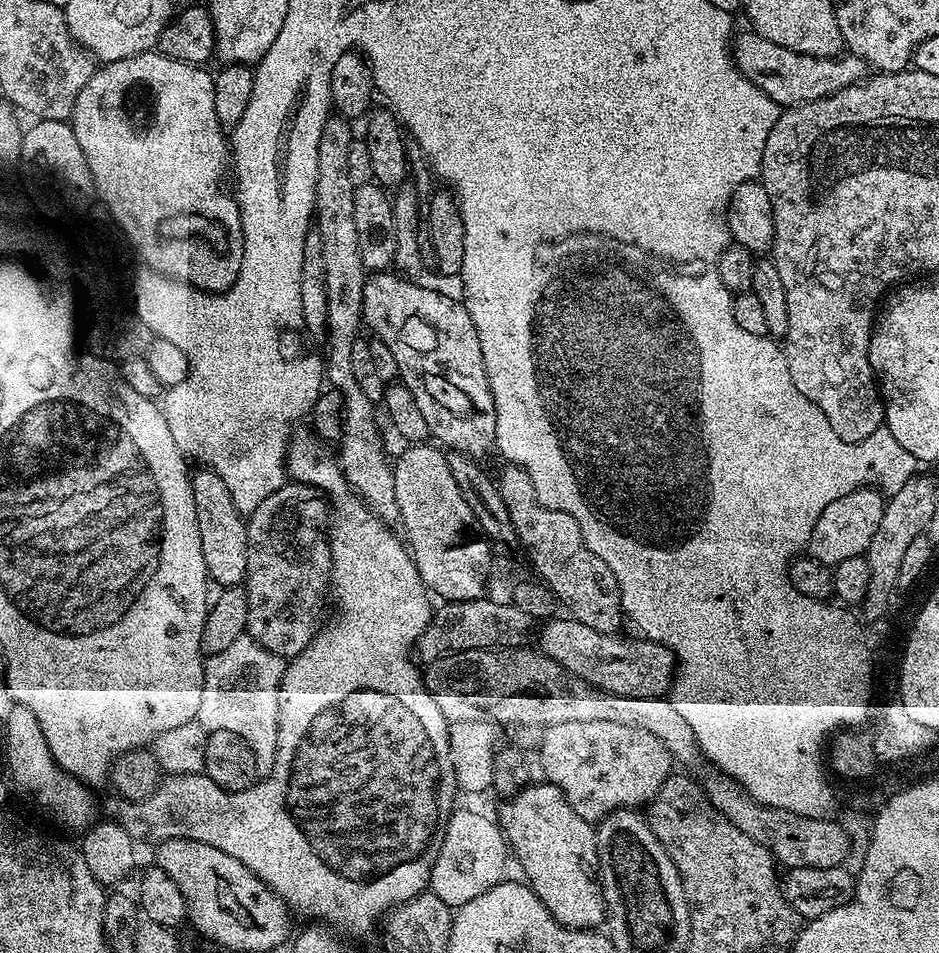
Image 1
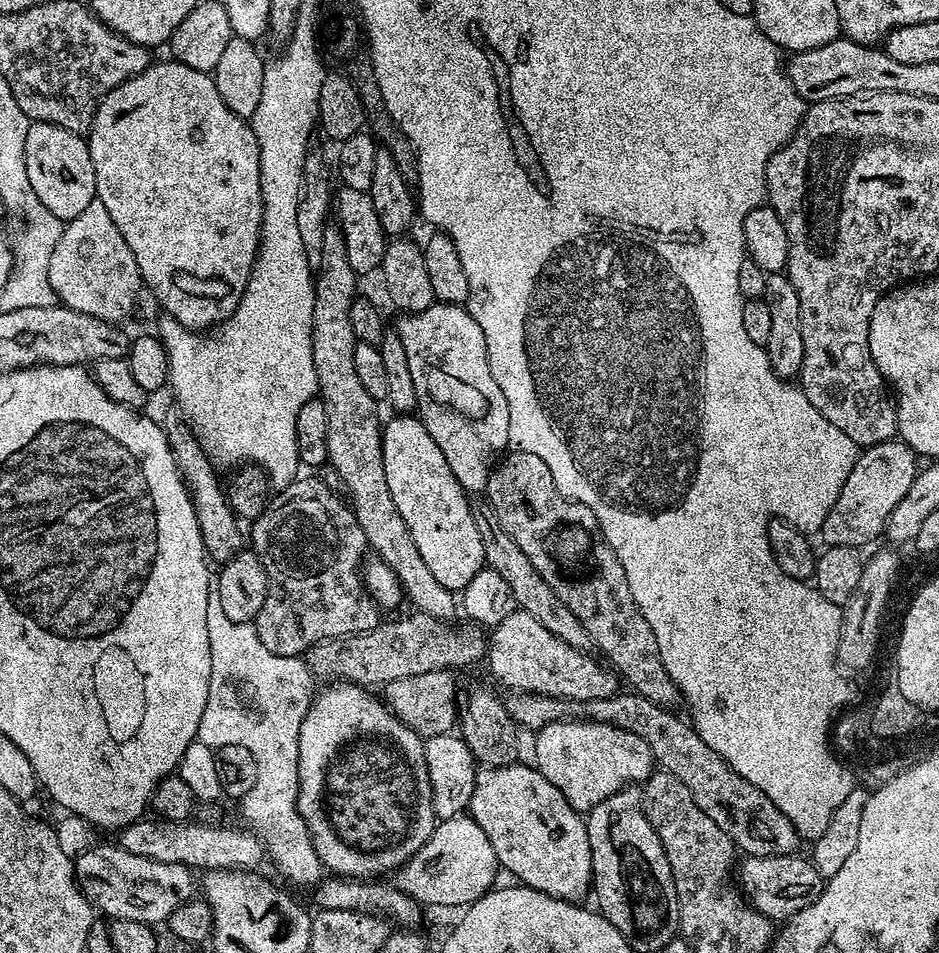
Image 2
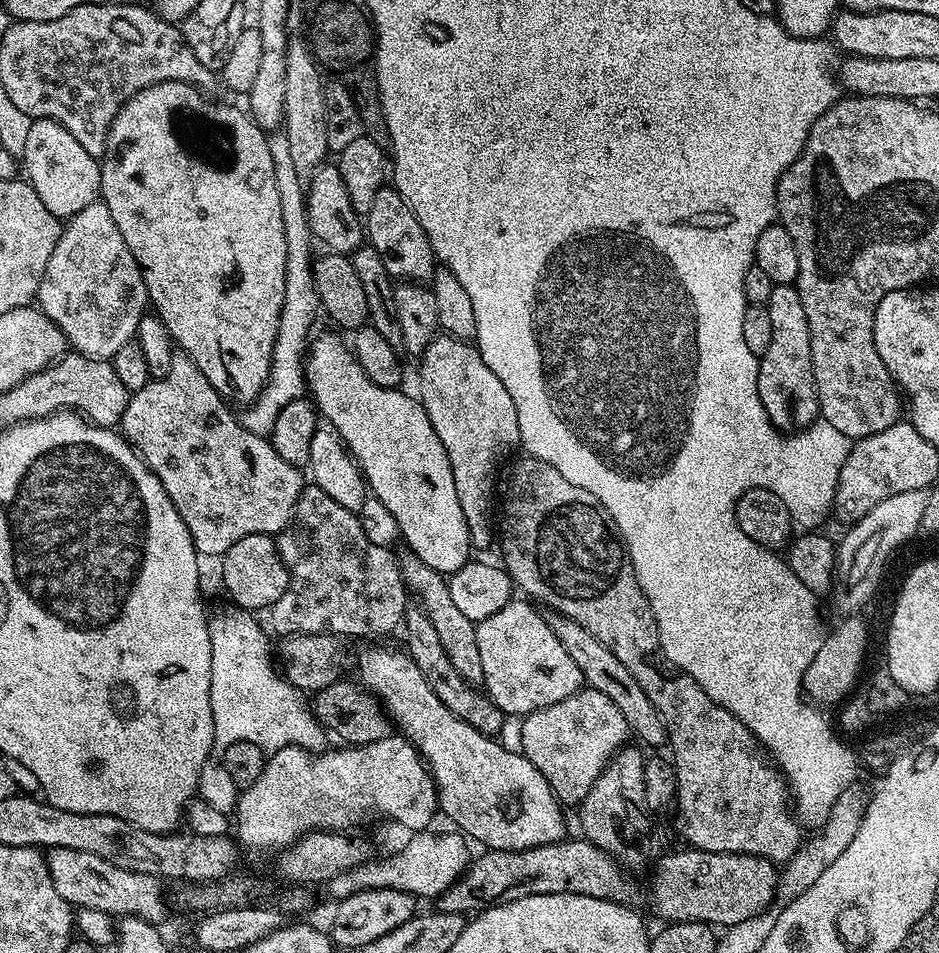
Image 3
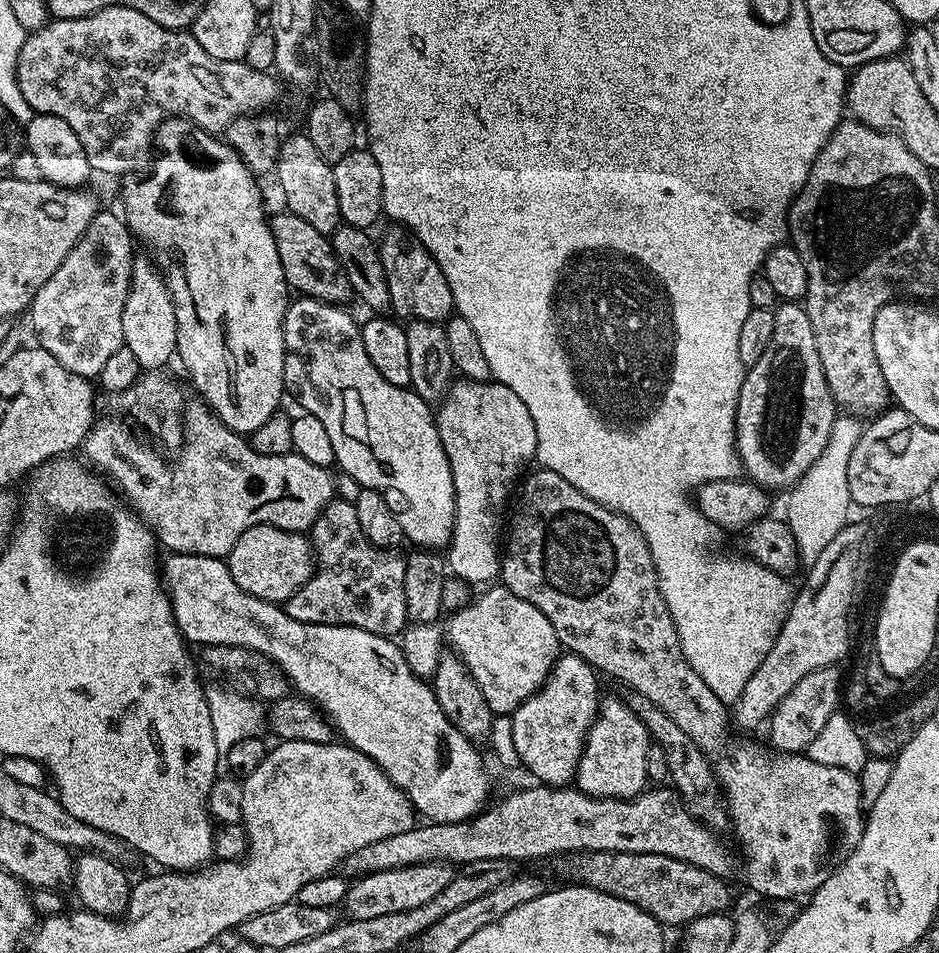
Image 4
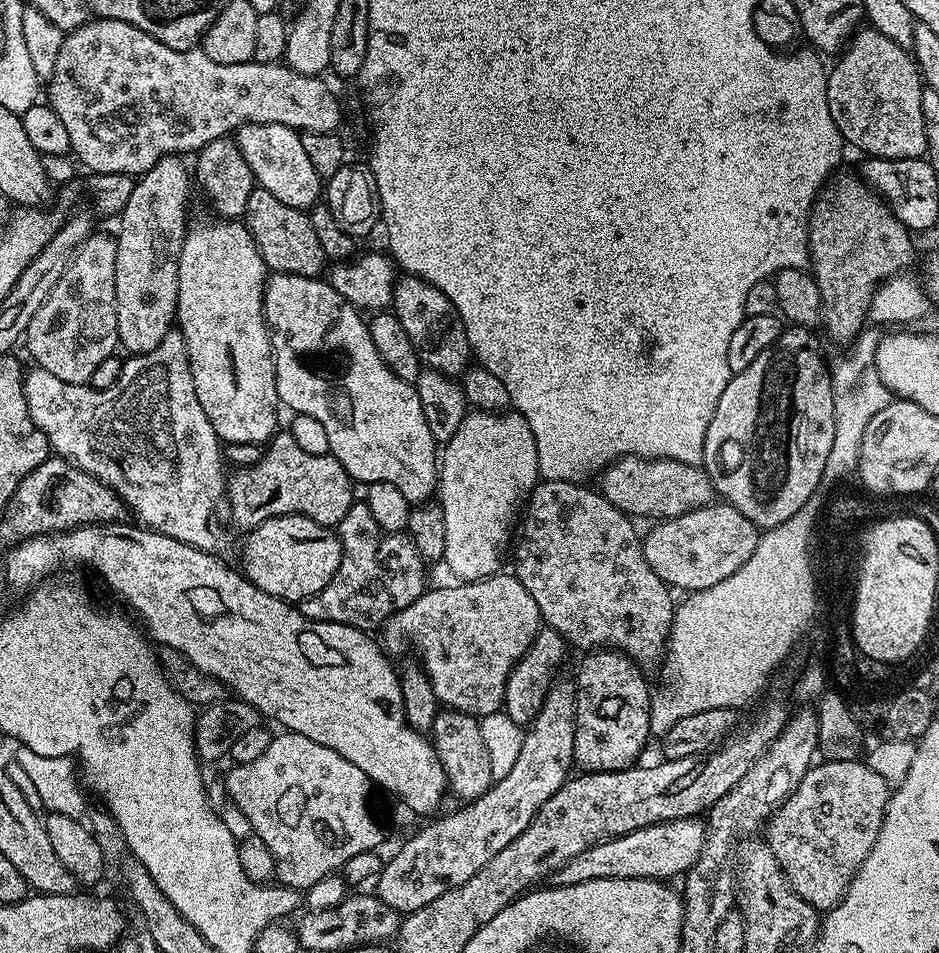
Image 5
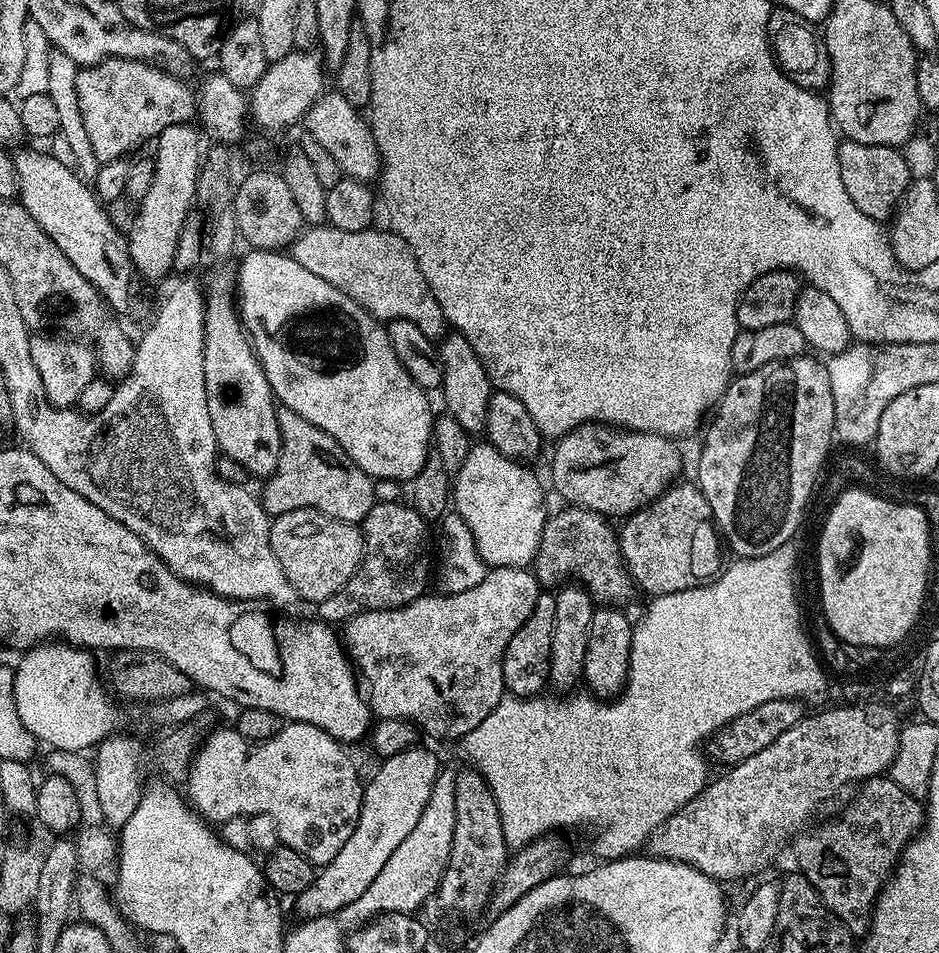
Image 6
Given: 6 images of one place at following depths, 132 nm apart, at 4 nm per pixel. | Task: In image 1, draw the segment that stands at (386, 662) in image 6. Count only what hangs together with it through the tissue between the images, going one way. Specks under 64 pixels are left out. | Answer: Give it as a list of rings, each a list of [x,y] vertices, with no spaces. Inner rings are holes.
[[[571,618],[558,619],[549,619],[543,625],[538,648],[572,676],[615,696],[659,700],[669,695],[677,662],[666,646],[643,638],[623,640],[620,634],[595,632],[590,626]]]

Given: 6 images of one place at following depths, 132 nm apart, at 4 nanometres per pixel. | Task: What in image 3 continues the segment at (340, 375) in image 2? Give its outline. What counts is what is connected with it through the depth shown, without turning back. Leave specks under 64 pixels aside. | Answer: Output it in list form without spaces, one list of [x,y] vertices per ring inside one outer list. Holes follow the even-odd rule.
[[[407,550],[399,553],[400,573],[404,579],[404,586],[413,597],[418,599],[419,607],[430,618],[430,623],[434,626],[434,631],[438,633],[438,639],[442,641],[442,650],[446,650],[446,658],[450,658],[454,670],[462,674],[462,678],[468,684],[480,686],[484,683],[482,674],[482,658],[478,651],[478,638],[476,637],[477,623],[466,618],[457,609],[448,589],[448,581],[438,570],[426,566],[418,554]]]

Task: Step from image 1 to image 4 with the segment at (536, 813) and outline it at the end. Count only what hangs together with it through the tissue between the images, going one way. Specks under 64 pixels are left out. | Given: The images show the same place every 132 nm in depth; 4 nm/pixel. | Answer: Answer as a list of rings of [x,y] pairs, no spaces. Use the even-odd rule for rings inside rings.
[[[173,552],[165,555],[165,557],[165,560],[164,557],[162,560],[162,583],[167,591],[168,599],[172,602],[172,613],[176,619],[176,625],[180,628],[180,633],[189,645],[195,646],[196,643],[200,643],[200,646],[227,644],[230,648],[249,648],[255,652],[261,652],[263,656],[268,656],[280,667],[280,671],[288,677],[291,687],[299,695],[306,700],[311,700],[317,709],[326,713],[327,719],[338,733],[339,739],[343,743],[351,744],[362,754],[369,756],[390,778],[390,782],[394,782],[394,786],[398,786],[403,790],[408,801],[412,803],[413,808],[425,821],[433,824],[457,824],[463,820],[471,820],[489,803],[488,776],[484,773],[484,760],[480,757],[481,749],[473,744],[472,741],[467,740],[452,725],[450,718],[446,718],[446,714],[442,714],[442,706],[438,706],[436,696],[432,693],[431,683],[427,679],[415,676],[412,673],[406,658],[402,654],[400,645],[395,639],[379,636],[378,634],[370,634],[370,630],[358,630],[354,626],[326,626],[325,624],[298,622],[294,618],[290,618],[281,605],[271,604],[269,600],[254,598],[250,594],[246,594],[246,590],[242,590],[242,586],[238,586],[238,582],[234,582],[227,563],[221,557],[182,554],[181,552]]]

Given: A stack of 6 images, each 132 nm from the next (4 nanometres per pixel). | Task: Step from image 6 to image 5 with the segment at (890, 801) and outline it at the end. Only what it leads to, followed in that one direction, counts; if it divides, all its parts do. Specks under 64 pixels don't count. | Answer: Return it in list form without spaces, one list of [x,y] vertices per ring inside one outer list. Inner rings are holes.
[[[860,758],[813,763],[791,797],[766,825],[766,842],[792,889],[817,910],[834,907],[848,892],[854,874],[882,830],[890,785]]]

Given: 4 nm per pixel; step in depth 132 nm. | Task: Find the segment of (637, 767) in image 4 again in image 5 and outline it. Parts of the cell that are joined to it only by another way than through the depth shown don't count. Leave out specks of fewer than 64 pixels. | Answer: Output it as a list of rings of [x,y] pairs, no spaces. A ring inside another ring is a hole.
[[[607,646],[597,647],[580,665],[576,668],[576,676],[574,675],[574,683],[576,685],[576,733],[574,734],[574,760],[575,763],[581,764],[581,769],[584,772],[617,772],[623,768],[633,767],[637,763],[636,760],[640,756],[640,751],[644,748],[644,743],[647,742],[648,736],[650,737],[650,710],[652,709],[652,698],[650,695],[650,687],[644,681],[641,665],[637,664],[630,656],[624,655],[619,650],[613,650]]]

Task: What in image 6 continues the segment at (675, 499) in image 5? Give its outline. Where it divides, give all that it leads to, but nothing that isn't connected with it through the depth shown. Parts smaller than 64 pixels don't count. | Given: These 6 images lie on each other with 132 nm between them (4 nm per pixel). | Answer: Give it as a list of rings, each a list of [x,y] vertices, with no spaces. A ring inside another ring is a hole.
[[[583,424],[580,428],[575,428],[574,431],[567,432],[565,436],[559,437],[559,439],[555,441],[555,444],[556,449],[552,452],[552,484],[556,487],[557,494],[569,505],[585,508],[591,512],[598,512],[605,518],[613,518],[612,516],[627,518],[631,516],[632,513],[638,511],[638,509],[655,502],[663,492],[667,492],[673,484],[677,483],[679,477],[676,475],[680,472],[680,452],[672,445],[675,443],[673,443],[669,437],[659,436],[653,432],[630,432],[619,428],[613,428],[606,424]]]

